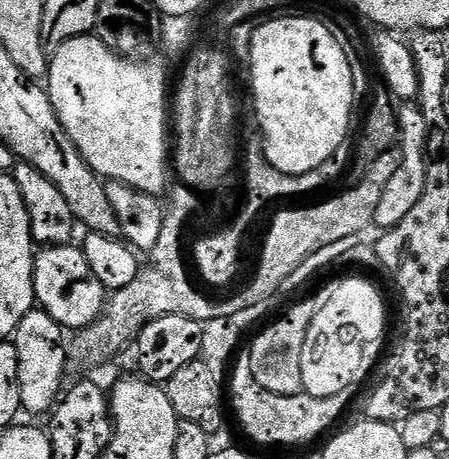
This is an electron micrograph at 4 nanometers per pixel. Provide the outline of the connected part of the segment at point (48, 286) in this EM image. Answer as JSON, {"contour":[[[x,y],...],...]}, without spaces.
{"contour":[[[45,246],[33,262],[33,289],[40,311],[51,314],[66,330],[86,328],[101,315],[107,303],[107,289],[91,274],[84,251],[77,246]]]}

